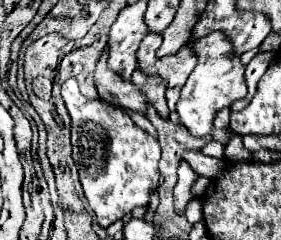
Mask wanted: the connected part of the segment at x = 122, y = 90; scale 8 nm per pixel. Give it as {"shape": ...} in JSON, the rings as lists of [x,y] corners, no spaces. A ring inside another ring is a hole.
{"shape":[[[107,50],[97,62],[95,86],[101,100],[105,100],[107,104],[125,106],[135,112],[143,112],[147,108],[145,96],[139,92],[139,88],[135,88],[131,82],[123,82],[117,72],[111,72],[111,68],[107,66]]]}

